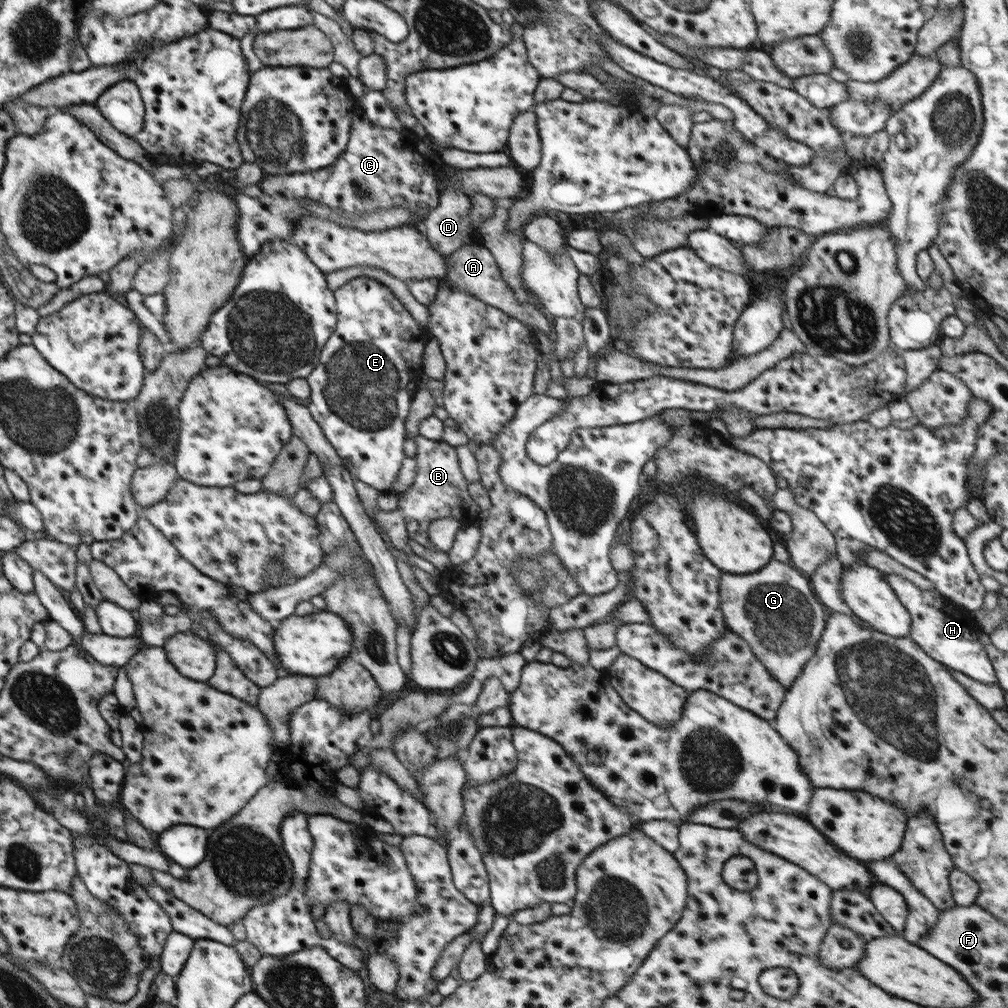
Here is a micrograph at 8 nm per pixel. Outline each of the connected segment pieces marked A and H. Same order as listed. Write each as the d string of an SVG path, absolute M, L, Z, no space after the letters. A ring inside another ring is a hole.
M470 243L462 245L458 250L447 256L446 263L448 263L448 272L446 272L446 276L444 277L446 277L449 288L460 288L471 296L482 299L484 303L490 303L490 305L502 309L504 313L519 321L523 321L525 324L527 323L530 326L540 328L546 336L550 334L550 326L552 324L550 324L548 316L542 312L540 306L537 306L537 303L534 301L522 305L516 299L515 291L506 285L504 277L502 277L502 271L500 271L500 267L498 267L498 263L494 259L494 255L484 245L480 246Z
M887 574L886 582L898 596L898 600L906 607L912 619L911 636L914 642L928 654L946 667L966 673L966 676L984 684L998 684L998 677L988 652L976 633L981 632L973 622L972 614L968 610L958 610L957 604L941 593L932 590L920 590L908 578L898 574Z

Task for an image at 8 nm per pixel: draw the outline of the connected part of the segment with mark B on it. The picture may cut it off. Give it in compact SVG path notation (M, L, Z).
M420 435L414 438L414 442L417 446L416 476L402 496L398 496L397 508L404 514L408 537L428 550L435 551L434 543L429 538L429 527L434 520L452 518L465 525L473 525L475 521L486 518L487 513L470 497L468 482L460 468L454 446L443 439L428 440Z

